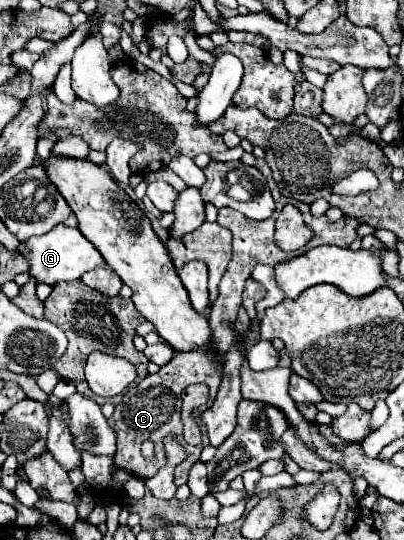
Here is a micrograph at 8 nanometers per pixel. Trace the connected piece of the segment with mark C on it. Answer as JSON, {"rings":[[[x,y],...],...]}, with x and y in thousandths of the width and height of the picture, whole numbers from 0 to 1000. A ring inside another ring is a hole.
{"rings":[[[547,385],[547,389],[542,389],[542,407],[537,407],[537,411],[577,433],[577,459],[572,459],[577,474],[572,474],[572,485],[567,485],[567,493],[562,493],[562,504],[557,504],[552,515],[547,515],[547,526],[542,526],[542,552],[537,552],[532,563],[522,567],[522,581],[517,581],[522,626],[517,626],[517,633],[512,633],[502,644],[473,648],[473,652],[463,652],[463,656],[453,656],[453,659],[438,652],[438,656],[428,659],[428,667],[423,667],[413,678],[403,678],[389,693],[369,693],[344,715],[329,715],[329,719],[309,722],[304,744],[285,756],[280,770],[270,774],[270,785],[280,785],[280,796],[290,800],[290,852],[285,852],[290,867],[314,870],[314,874],[324,874],[324,878],[334,878],[339,885],[354,885],[354,889],[369,885],[369,881],[379,881],[379,878],[389,874],[389,867],[399,867],[399,863],[408,859],[408,841],[403,841],[403,822],[399,822],[399,815],[403,815],[413,804],[433,804],[443,815],[453,815],[455,819],[455,813],[448,811],[448,796],[443,796],[448,722],[463,719],[463,715],[473,715],[473,711],[483,711],[483,707],[502,707],[502,711],[517,715],[517,741],[512,741],[512,748],[507,748],[502,756],[517,756],[517,752],[527,748],[532,730],[537,730],[537,719],[542,719],[542,704],[547,704],[547,696],[552,696],[552,659],[557,659],[562,644],[577,637],[587,574],[592,574],[592,567],[597,567],[597,541],[601,541],[606,519],[611,519],[611,515],[621,511],[621,504],[626,504],[626,493],[636,493],[636,489],[686,493],[691,485],[710,485],[710,481],[720,481],[720,478],[730,478],[730,474],[755,470],[765,459],[800,456],[800,452],[804,452],[804,456],[864,456],[864,452],[884,441],[879,422],[889,419],[889,407],[859,407],[859,404],[844,404],[839,411],[819,415],[819,411],[804,407],[800,400],[795,400],[795,411],[790,411],[790,407],[775,407],[775,404],[765,400],[765,407],[760,407],[765,415],[760,415],[760,419],[775,426],[775,441],[770,441],[750,459],[740,459],[735,467],[700,467],[700,463],[686,459],[686,452],[681,452],[681,444],[676,444],[676,437],[681,437],[681,404],[666,404],[666,407],[651,407],[651,411],[631,411],[631,407],[606,404],[601,396],[592,396],[592,393],[582,393],[582,389]],[[359,815],[374,815],[374,819],[389,826],[384,856],[364,856],[364,852],[354,848],[354,841],[349,841],[349,819],[359,819]]]}

